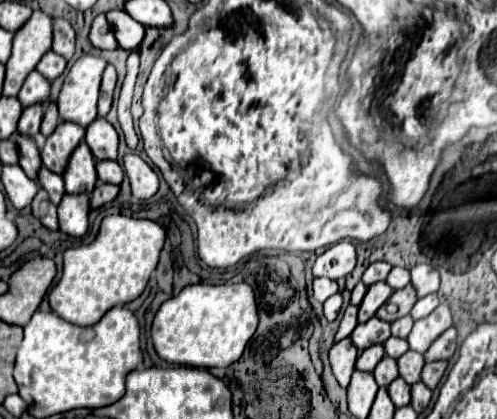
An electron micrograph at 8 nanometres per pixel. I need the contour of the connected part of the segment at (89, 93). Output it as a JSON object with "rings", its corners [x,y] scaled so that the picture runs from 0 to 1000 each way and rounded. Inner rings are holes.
{"rings":[[[163,134],[139,167],[115,253],[123,286],[179,301],[195,282],[195,234],[203,177],[215,148],[199,134]]]}

